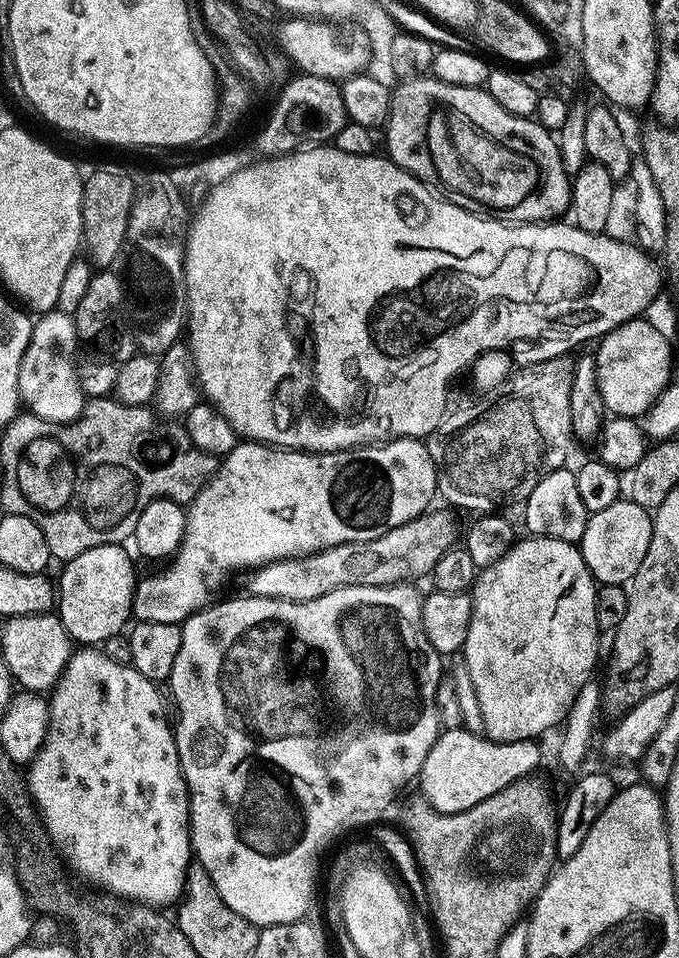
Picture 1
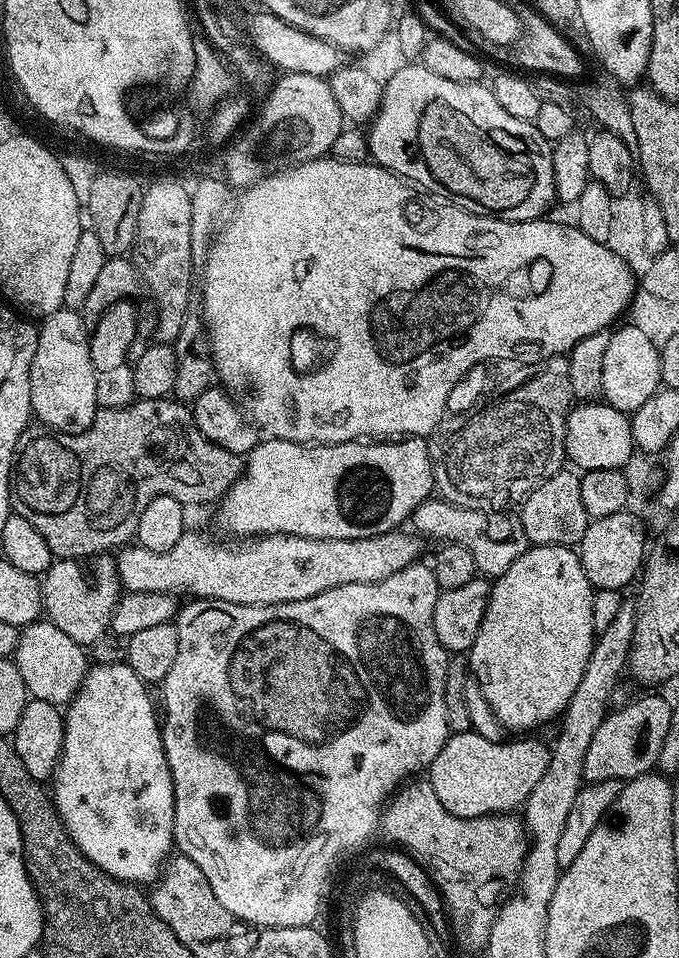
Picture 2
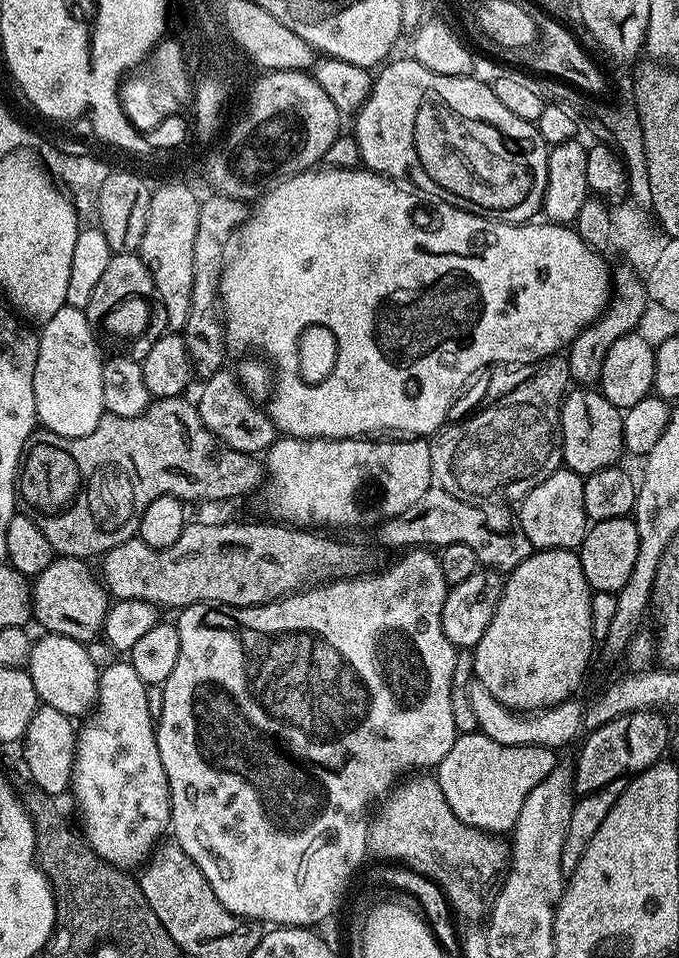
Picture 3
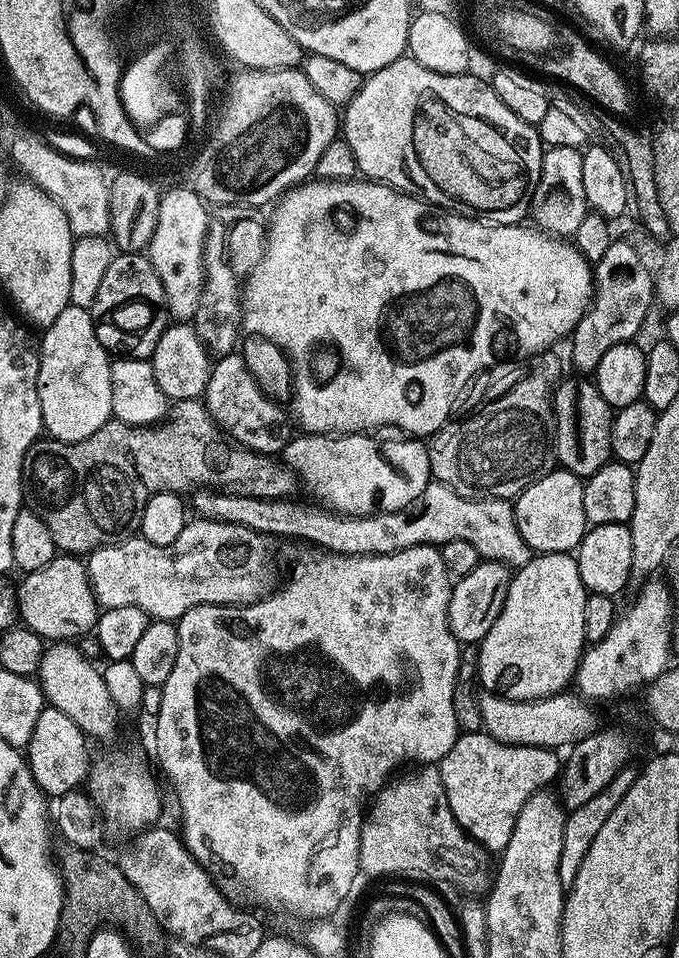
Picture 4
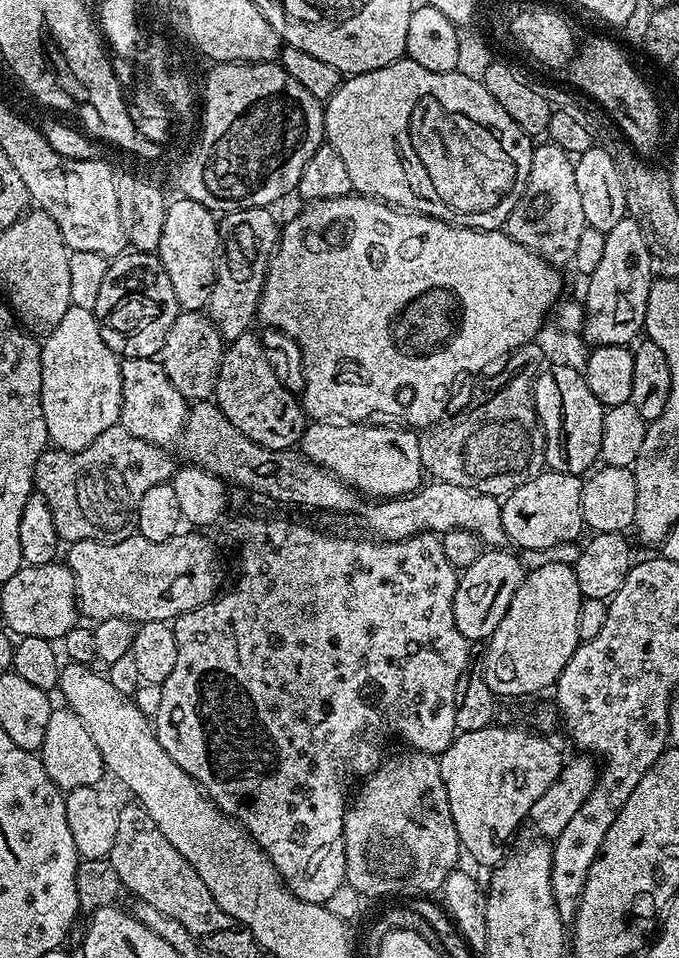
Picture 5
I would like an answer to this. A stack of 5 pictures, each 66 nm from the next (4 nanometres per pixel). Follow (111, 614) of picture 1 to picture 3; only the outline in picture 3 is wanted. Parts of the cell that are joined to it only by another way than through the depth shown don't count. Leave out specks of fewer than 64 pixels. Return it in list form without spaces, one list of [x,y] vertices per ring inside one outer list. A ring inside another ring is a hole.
[[[60,556],[53,559],[40,576],[35,577],[30,588],[30,612],[48,634],[89,642],[101,635],[104,615],[108,613],[110,598],[104,586],[87,568],[83,559],[75,556]]]

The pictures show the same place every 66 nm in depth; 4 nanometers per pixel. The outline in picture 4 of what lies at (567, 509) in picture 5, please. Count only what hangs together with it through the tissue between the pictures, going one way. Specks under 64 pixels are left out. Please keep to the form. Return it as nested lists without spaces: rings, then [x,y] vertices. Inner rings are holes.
[[[557,467],[555,471],[548,470],[537,476],[536,481],[526,486],[526,490],[522,490],[512,504],[518,534],[522,534],[522,538],[536,554],[575,553],[590,527],[586,518],[586,506],[582,506],[584,480],[562,467]]]

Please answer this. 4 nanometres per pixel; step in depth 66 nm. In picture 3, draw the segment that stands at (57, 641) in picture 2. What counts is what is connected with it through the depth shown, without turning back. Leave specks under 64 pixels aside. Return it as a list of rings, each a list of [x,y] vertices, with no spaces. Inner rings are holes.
[[[44,634],[41,637],[41,640],[35,641],[26,665],[39,703],[54,710],[62,710],[62,714],[73,718],[86,715],[91,708],[93,711],[100,695],[101,669],[96,668],[91,654],[84,649],[87,647],[81,641],[65,636]]]

